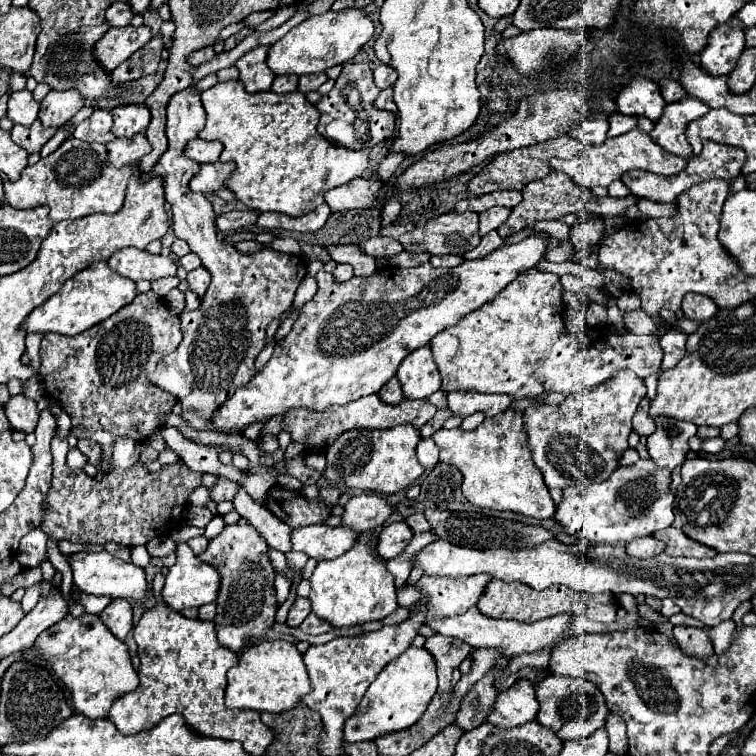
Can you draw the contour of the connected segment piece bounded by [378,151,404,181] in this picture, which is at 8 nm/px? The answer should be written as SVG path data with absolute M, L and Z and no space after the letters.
M388 153L384 159L382 159L382 163L380 163L380 167L378 167L378 173L380 173L380 177L382 177L382 181L388 181L392 175L394 175L394 171L398 169L398 165L404 161L404 153Z

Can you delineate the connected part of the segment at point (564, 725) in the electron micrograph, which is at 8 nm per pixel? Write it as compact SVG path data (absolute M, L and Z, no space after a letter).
M548 675L536 689L536 699L540 703L536 721L542 727L552 729L562 741L574 741L574 739L582 739L596 733L600 727L604 727L608 717L608 707L604 703L602 693L598 691L598 687L594 687L586 679Z

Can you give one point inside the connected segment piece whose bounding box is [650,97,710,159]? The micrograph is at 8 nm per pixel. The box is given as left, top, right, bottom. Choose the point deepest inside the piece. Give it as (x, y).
(670, 132)

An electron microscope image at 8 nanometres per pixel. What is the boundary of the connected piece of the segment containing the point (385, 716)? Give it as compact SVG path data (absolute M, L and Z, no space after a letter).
M410 647L406 649L396 661L388 663L378 679L368 687L358 711L346 721L344 725L344 739L354 741L370 741L380 733L400 731L412 727L422 713L426 711L428 703L436 695L438 675L436 675L436 661L426 649Z

